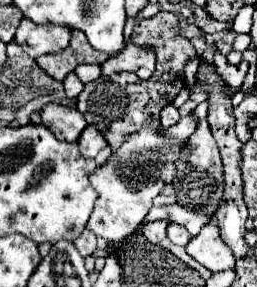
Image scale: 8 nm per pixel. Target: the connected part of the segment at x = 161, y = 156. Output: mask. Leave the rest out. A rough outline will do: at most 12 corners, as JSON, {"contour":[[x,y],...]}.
{"contour":[[133,133],[97,167],[87,229],[121,245],[187,143]]}

